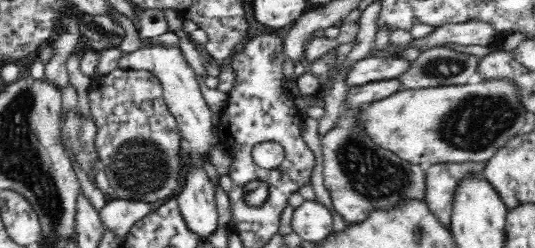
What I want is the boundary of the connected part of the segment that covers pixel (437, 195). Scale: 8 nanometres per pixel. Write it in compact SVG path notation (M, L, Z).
M444 163L434 164L426 173L425 197L430 211L450 229L450 207L454 201L454 189L458 181L469 176L482 176L484 163Z

